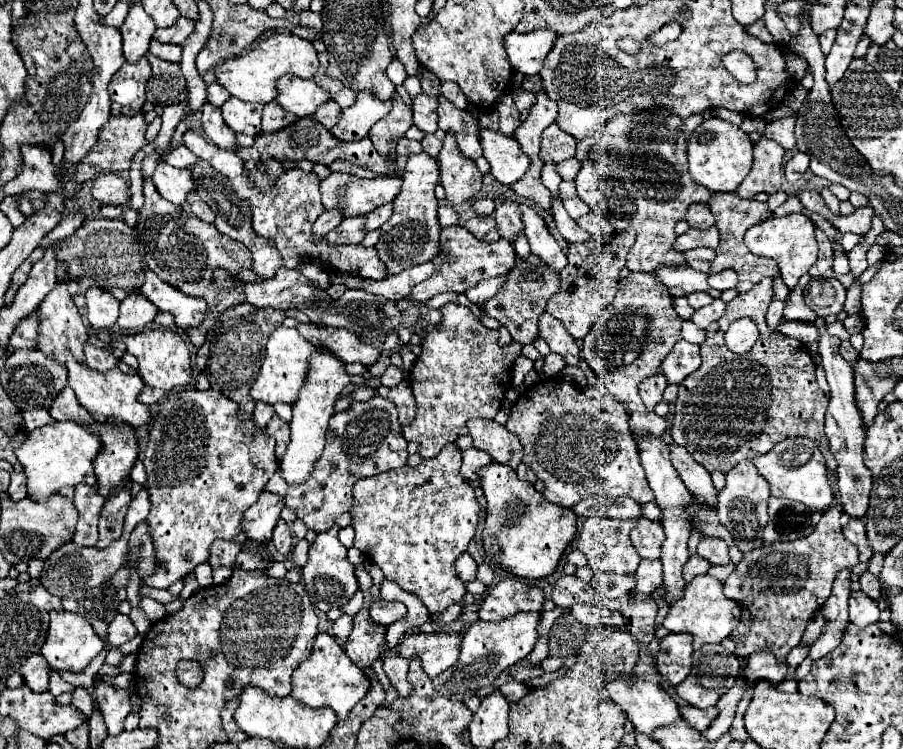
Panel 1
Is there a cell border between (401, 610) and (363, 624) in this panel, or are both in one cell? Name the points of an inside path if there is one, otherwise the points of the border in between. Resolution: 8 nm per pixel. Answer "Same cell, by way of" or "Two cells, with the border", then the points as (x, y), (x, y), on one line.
Two cells, with the border (369, 610), (371, 617), (374, 618), (375, 621), (378, 621), (379, 623), (382, 623), (384, 626), (387, 627)

